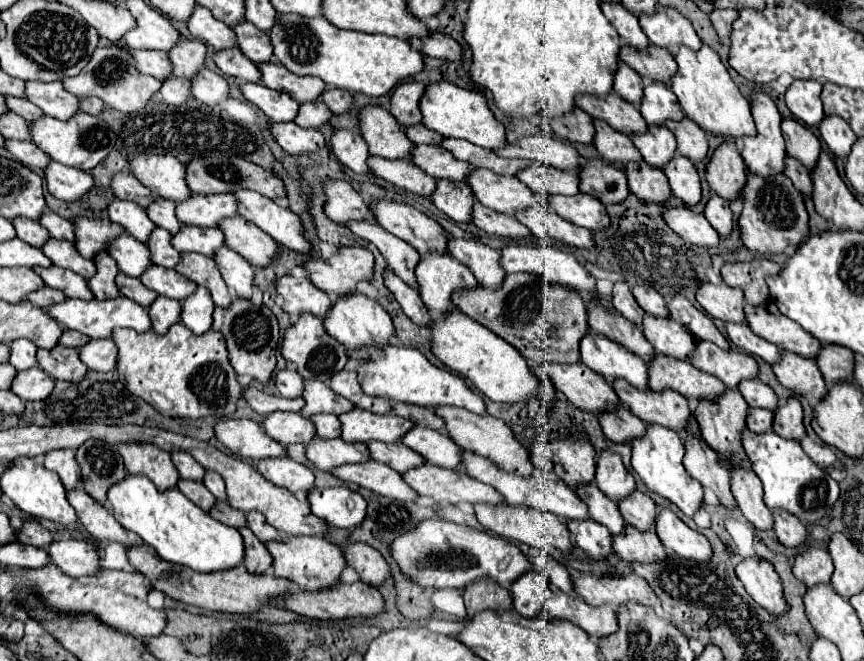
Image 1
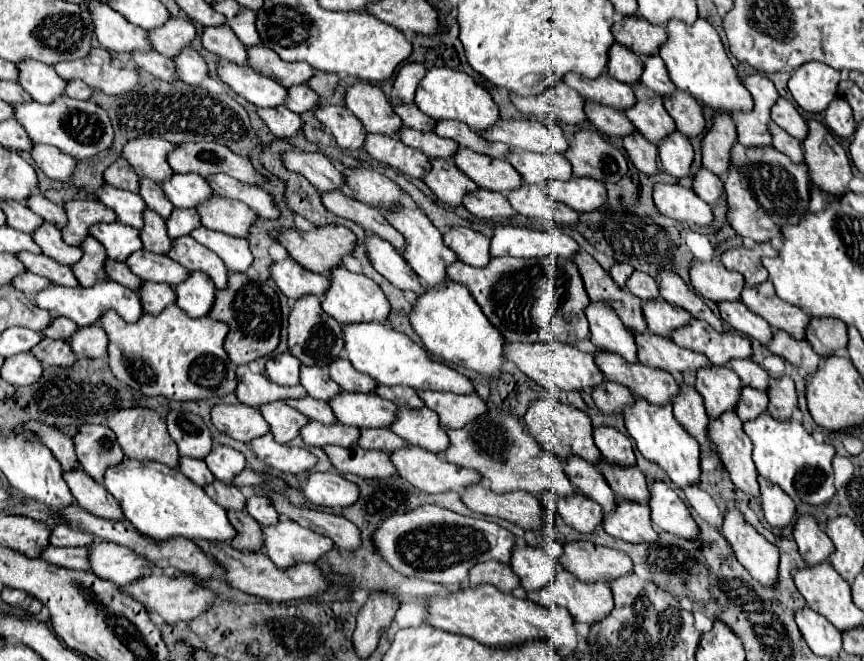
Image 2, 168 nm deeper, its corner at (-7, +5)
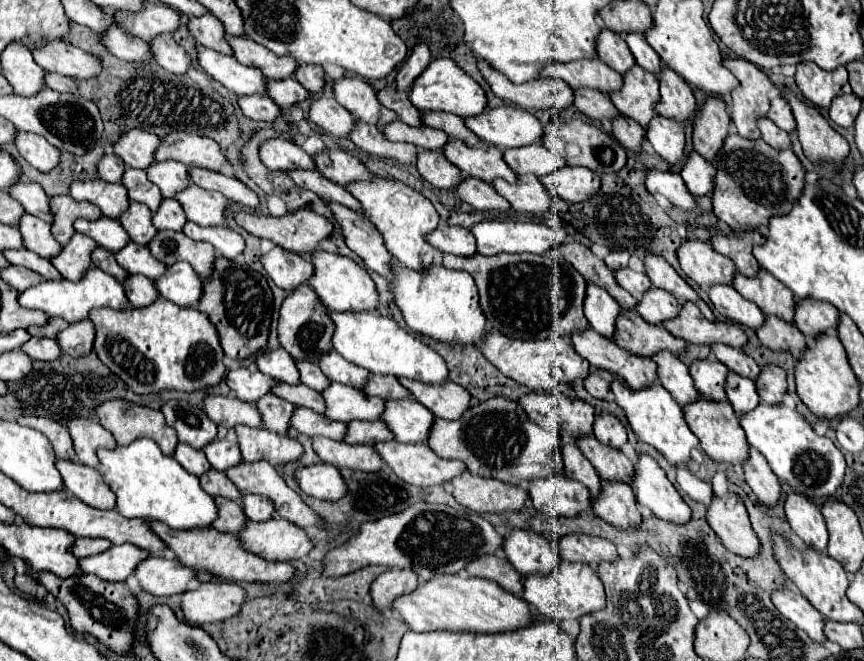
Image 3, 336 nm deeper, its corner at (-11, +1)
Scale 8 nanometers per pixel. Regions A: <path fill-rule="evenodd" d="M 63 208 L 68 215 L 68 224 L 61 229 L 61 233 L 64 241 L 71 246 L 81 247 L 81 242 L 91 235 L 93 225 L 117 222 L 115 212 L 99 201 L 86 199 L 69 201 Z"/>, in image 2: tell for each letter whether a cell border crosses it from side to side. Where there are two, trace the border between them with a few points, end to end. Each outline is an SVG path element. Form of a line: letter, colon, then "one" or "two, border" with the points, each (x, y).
A: one

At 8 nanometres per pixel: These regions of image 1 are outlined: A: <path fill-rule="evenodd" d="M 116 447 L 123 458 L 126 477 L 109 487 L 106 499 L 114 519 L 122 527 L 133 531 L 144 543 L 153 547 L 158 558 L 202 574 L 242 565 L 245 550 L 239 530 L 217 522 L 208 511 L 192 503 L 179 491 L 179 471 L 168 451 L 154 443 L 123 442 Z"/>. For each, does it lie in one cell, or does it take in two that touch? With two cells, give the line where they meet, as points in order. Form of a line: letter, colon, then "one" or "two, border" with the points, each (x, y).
A: two, border (126, 474), (144, 474), (161, 490), (176, 486)

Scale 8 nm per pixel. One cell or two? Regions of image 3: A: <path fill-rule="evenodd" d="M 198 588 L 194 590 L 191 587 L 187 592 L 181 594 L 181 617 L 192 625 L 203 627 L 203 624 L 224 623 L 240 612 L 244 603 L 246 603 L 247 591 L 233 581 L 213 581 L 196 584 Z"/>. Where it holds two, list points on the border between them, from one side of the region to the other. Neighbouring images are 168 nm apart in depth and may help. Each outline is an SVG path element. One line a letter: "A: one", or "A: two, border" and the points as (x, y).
A: one

